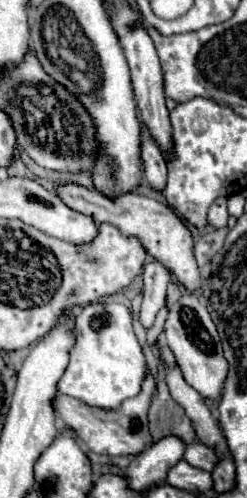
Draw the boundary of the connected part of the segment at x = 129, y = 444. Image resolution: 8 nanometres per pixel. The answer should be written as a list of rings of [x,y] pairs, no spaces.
[[[147,368],[147,376],[143,380],[143,388],[141,388],[139,396],[125,400],[119,408],[115,408],[115,412],[103,412],[103,408],[91,408],[89,404],[83,404],[81,400],[59,394],[59,396],[55,396],[55,414],[93,452],[107,454],[107,456],[139,454],[141,450],[145,450],[151,444],[151,436],[149,436],[149,428],[147,428],[147,408],[149,408],[153,390],[155,390],[155,378],[153,378],[151,370]]]

